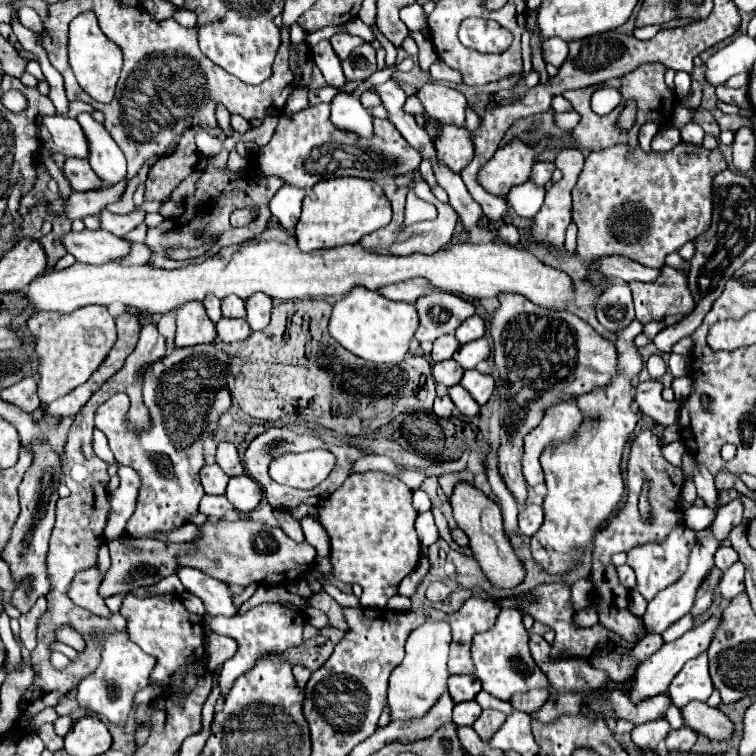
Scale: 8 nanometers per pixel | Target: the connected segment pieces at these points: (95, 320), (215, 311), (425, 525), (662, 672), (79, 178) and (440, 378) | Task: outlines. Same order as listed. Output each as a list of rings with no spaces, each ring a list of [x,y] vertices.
[[[86,305],[72,313],[34,313],[28,319],[28,329],[36,337],[34,351],[40,357],[38,395],[46,405],[86,383],[116,341],[114,317],[102,305]]]
[[[208,295],[208,297],[204,297],[202,303],[204,303],[204,307],[206,307],[208,317],[210,317],[214,323],[218,323],[220,317],[222,317],[222,311],[220,311],[220,299],[214,297],[214,295]]]
[[[430,511],[418,515],[416,519],[416,532],[422,545],[430,546],[440,537],[440,533]]]
[[[710,617],[706,623],[694,627],[692,631],[688,631],[686,635],[682,635],[680,639],[676,639],[676,641],[672,641],[672,643],[664,643],[652,657],[644,659],[644,661],[640,663],[640,667],[636,669],[634,677],[632,677],[632,685],[630,685],[630,689],[628,689],[630,701],[638,703],[638,701],[644,701],[644,699],[648,699],[648,697],[656,697],[656,695],[668,691],[668,685],[670,685],[672,679],[676,677],[676,673],[684,667],[684,663],[690,661],[690,659],[694,659],[694,657],[698,657],[702,651],[708,649],[710,641],[712,641],[712,635],[714,635],[714,631],[716,631],[718,625],[720,625],[720,617]]]
[[[78,157],[66,159],[62,171],[74,191],[94,191],[94,189],[104,187],[100,177],[96,177],[96,173],[92,173],[88,159],[78,159]]]
[[[448,359],[448,361],[442,361],[442,363],[434,363],[432,375],[434,375],[436,383],[442,383],[444,387],[452,387],[452,385],[460,383],[464,369],[454,359]]]

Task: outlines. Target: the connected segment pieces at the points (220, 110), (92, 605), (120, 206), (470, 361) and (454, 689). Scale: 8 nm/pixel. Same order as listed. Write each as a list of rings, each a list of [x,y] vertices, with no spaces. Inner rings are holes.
[[[218,104],[216,110],[218,126],[226,131],[226,135],[230,135],[232,133],[232,129],[230,129],[230,113],[222,104]]]
[[[98,567],[84,569],[84,571],[76,573],[72,587],[68,587],[68,597],[76,605],[80,605],[80,607],[84,607],[96,615],[106,617],[106,615],[110,615],[110,611],[106,609],[104,599],[98,595],[100,581],[102,581],[102,571],[98,571]]]
[[[155,159],[147,161],[143,167],[140,169],[138,174],[128,183],[125,193],[122,195],[121,199],[114,204],[106,205],[107,209],[114,214],[127,214],[135,209],[135,204],[133,202],[133,194],[140,183],[143,183],[147,179],[147,174],[150,166]]]
[[[486,337],[470,341],[466,345],[462,345],[456,353],[454,359],[464,367],[464,369],[474,369],[480,361],[490,357],[490,343]]]
[[[450,675],[448,677],[448,691],[454,703],[472,701],[480,689],[482,685],[474,675]]]

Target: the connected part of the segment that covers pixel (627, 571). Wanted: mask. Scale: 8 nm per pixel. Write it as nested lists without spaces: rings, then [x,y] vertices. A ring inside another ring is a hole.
[[[626,564],[617,567],[619,581],[629,590],[634,589],[636,585],[636,577],[634,571]]]

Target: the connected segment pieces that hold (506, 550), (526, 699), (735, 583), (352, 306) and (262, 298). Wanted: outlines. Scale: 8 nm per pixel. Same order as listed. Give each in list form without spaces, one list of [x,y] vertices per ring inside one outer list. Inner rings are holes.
[[[468,483],[456,485],[456,489],[454,489],[452,497],[450,497],[450,505],[452,505],[454,519],[456,519],[458,527],[470,539],[468,547],[472,551],[472,557],[478,561],[484,577],[498,589],[514,589],[514,587],[518,587],[526,577],[526,569],[524,569],[522,561],[518,559],[514,547],[510,545],[508,535],[504,533],[500,507],[492,499],[488,499],[482,491],[478,491],[476,487],[472,487]]]
[[[534,689],[532,693],[518,693],[516,697],[512,697],[512,707],[524,713],[534,713],[534,709],[540,709],[540,705],[544,705],[544,701],[548,701],[550,695],[544,693],[544,689]]]
[[[740,561],[724,571],[718,589],[726,601],[734,599],[738,593],[744,591],[744,565]]]
[[[354,287],[336,301],[328,331],[350,353],[372,363],[400,363],[408,353],[408,345],[418,329],[418,313],[412,303],[396,303],[384,299],[376,291]]]
[[[256,293],[246,299],[246,321],[252,331],[260,331],[270,323],[270,309],[272,299],[264,293]]]

